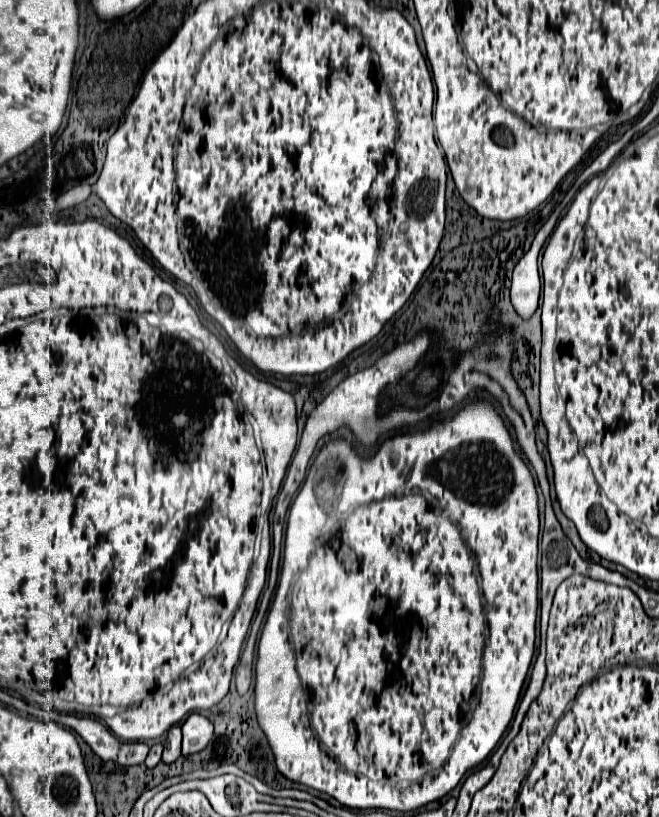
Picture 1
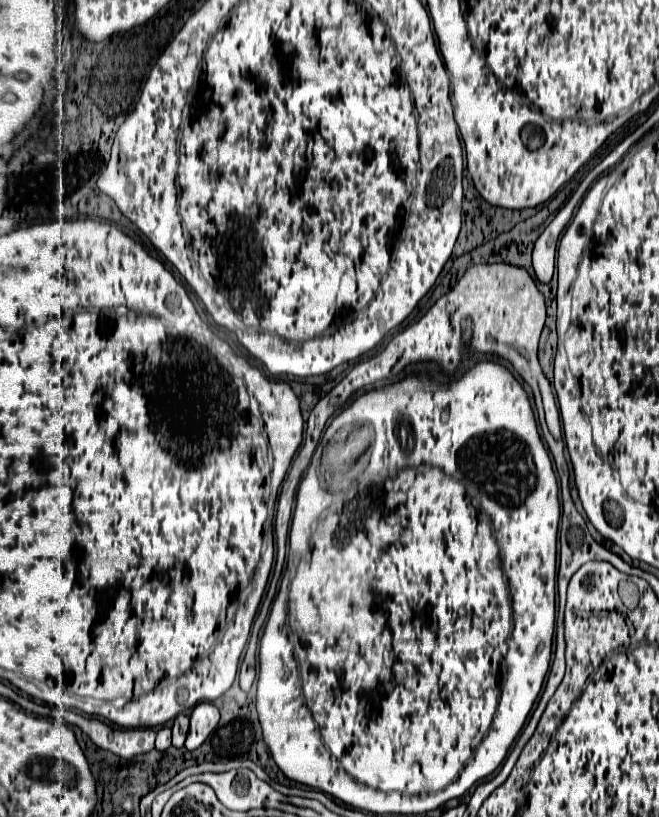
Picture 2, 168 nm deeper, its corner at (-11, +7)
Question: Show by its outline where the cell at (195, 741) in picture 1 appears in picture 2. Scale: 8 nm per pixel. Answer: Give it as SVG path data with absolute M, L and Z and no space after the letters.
M198 703L190 715L190 733L186 739L186 749L198 749L208 735L216 729L220 721L220 711L212 703Z

